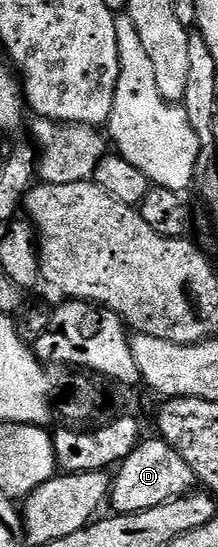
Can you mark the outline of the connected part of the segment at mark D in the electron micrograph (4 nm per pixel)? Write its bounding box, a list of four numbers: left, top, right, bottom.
[110,439,194,514]

